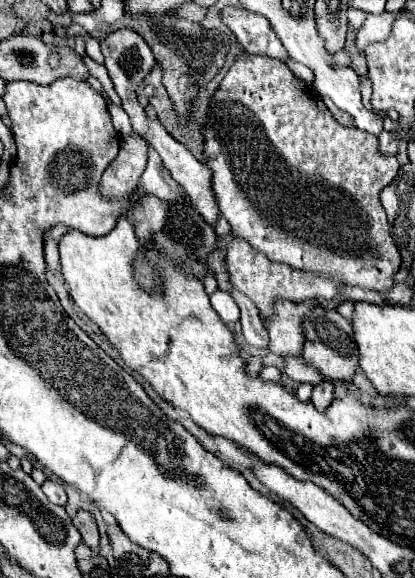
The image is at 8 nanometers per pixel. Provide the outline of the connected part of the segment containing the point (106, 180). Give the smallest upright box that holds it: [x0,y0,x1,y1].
[100,134,148,198]

